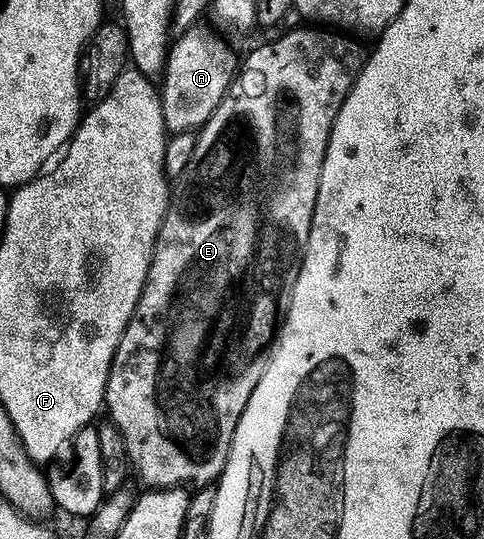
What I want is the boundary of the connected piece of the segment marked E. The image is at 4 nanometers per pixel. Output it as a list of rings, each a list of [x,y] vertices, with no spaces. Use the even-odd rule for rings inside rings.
[[[299,27],[281,32],[280,35],[281,37],[249,51],[248,58],[242,61],[242,68],[228,84],[227,95],[195,134],[194,155],[171,190],[168,210],[156,236],[156,246],[152,252],[152,262],[148,268],[146,283],[142,287],[142,295],[130,315],[130,323],[126,323],[126,331],[122,331],[122,339],[110,363],[103,408],[106,413],[108,409],[107,420],[122,435],[131,472],[149,490],[208,487],[224,472],[224,462],[228,449],[232,446],[232,433],[236,430],[245,402],[243,396],[228,397],[236,389],[236,381],[232,376],[235,373],[243,374],[247,370],[250,355],[256,353],[256,345],[251,345],[250,342],[252,337],[260,337],[260,333],[250,332],[251,329],[256,329],[250,315],[252,285],[268,285],[268,297],[280,297],[280,293],[288,289],[288,281],[296,281],[300,270],[300,266],[296,264],[296,241],[300,241],[300,245],[304,247],[308,242],[330,131],[346,95],[352,90],[352,82],[358,79],[366,60],[366,49],[358,42],[351,41],[356,39],[340,31],[329,31],[324,27]]]

